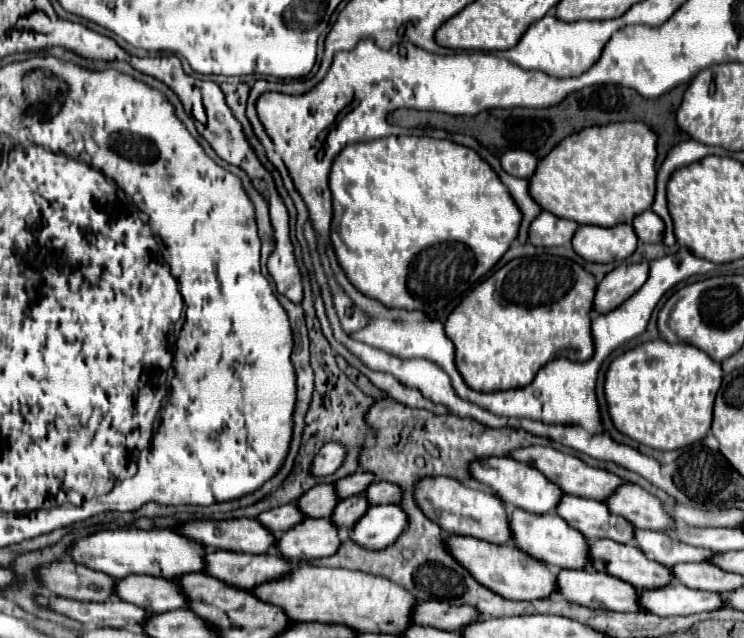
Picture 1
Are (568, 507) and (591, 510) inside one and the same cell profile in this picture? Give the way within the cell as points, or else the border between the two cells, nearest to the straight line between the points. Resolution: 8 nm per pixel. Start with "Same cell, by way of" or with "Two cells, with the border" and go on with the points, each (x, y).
Same cell, by way of (579, 507)

